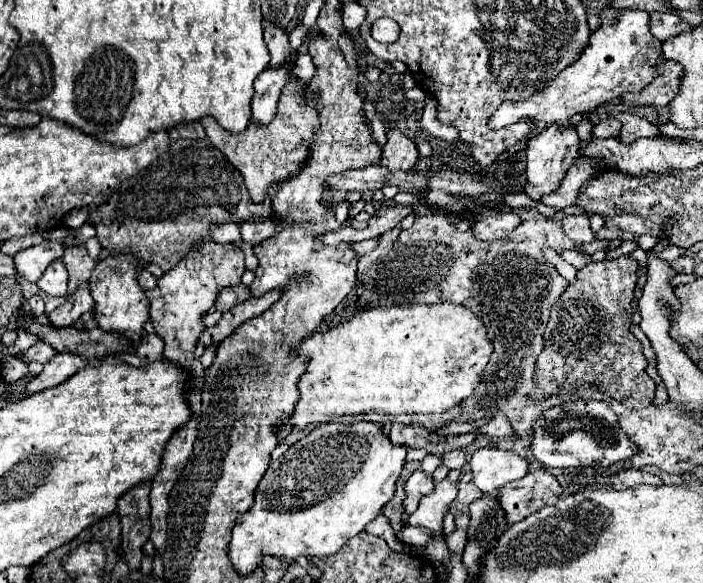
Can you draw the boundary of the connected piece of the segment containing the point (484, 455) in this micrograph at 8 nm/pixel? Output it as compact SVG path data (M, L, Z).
M495 446L475 450L469 464L473 472L473 484L481 492L495 492L505 482L523 478L529 470L529 462L525 456Z

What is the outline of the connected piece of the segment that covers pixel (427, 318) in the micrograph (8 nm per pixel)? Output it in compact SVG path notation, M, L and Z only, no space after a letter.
M441 302L365 310L349 322L305 338L299 354L311 358L311 362L299 380L301 396L297 408L285 424L305 428L307 424L323 424L347 414L445 412L469 398L481 384L483 370L493 354L493 342L487 336L483 320L475 312L453 302Z

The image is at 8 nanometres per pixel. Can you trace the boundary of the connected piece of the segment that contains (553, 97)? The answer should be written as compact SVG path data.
M601 10L601 26L591 34L589 46L583 50L581 58L567 66L547 88L539 90L523 102L505 102L493 114L491 124L495 128L509 126L519 118L535 120L535 130L543 130L551 124L569 124L569 118L577 112L595 110L603 102L621 98L625 92L639 92L661 76L657 66L663 62L661 42L649 34L649 14L639 10Z

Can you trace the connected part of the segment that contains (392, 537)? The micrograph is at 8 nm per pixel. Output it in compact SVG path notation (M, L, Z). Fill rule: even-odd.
M379 514L373 522L369 522L367 526L365 526L365 530L369 532L369 534L375 534L375 536L381 536L391 548L397 548L397 550L405 550L405 546L397 540L397 534L393 532L393 528L391 528L391 524L389 524L389 518L385 516L385 514Z

